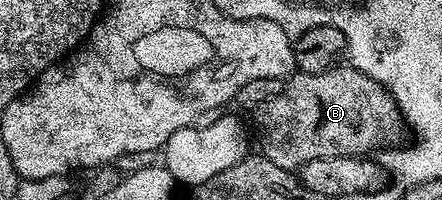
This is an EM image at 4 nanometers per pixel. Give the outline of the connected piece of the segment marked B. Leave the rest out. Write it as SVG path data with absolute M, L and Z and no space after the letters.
M335 67L329 69L326 73L303 73L301 71L295 72L283 84L280 95L276 95L272 99L268 99L268 103L264 103L256 110L256 117L258 117L258 141L262 144L260 153L272 161L272 163L283 165L294 165L298 161L307 158L315 157L324 159L325 157L355 157L359 155L366 155L369 149L374 149L377 145L382 145L390 137L390 132L397 127L400 122L400 114L398 111L398 104L394 102L394 98L390 96L390 90L386 89L379 82L374 82L368 75L358 73L357 70L351 67Z

